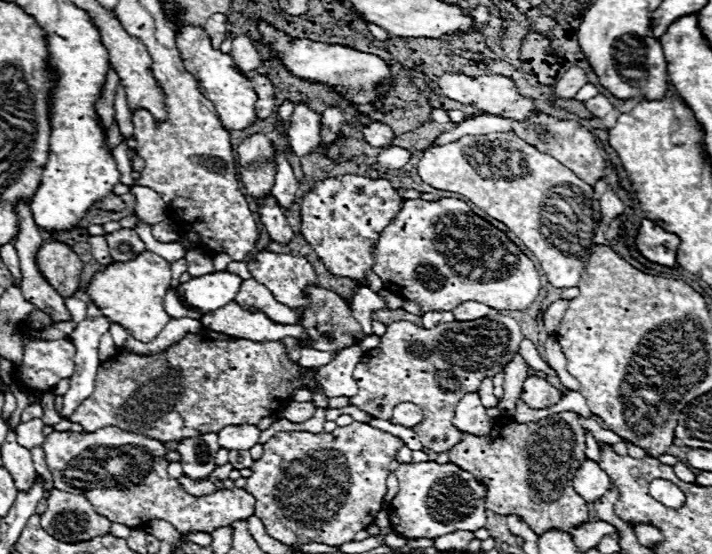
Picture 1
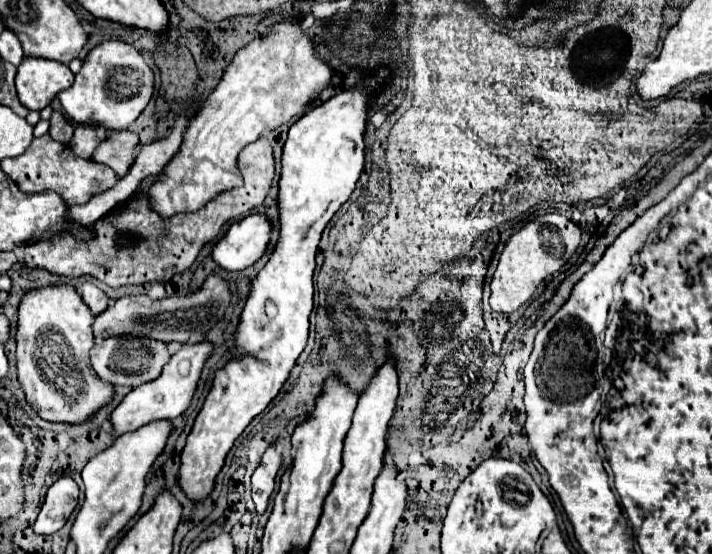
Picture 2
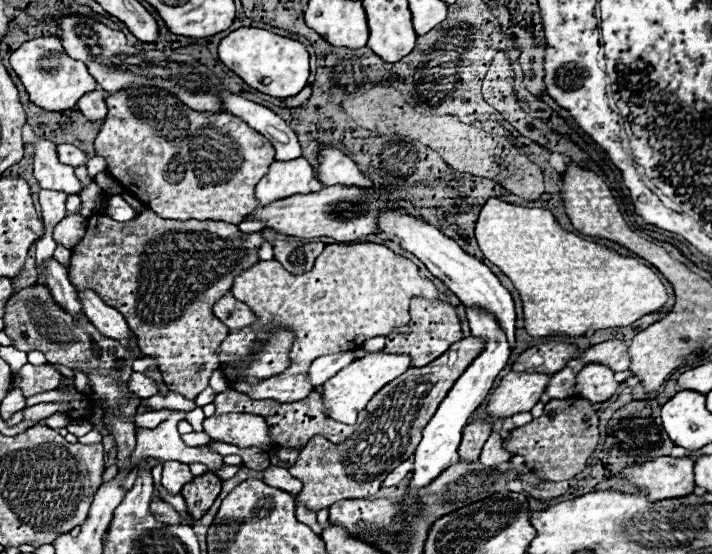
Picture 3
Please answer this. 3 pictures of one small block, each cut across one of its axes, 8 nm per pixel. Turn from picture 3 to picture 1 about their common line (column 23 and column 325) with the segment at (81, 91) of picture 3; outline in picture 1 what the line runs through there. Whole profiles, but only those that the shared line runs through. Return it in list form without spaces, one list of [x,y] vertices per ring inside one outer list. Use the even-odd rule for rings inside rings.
[[[260,22],[258,30],[262,34],[262,42],[272,44],[272,50],[278,54],[278,58],[288,66],[288,70],[292,74],[296,74],[300,78],[306,78],[310,82],[324,82],[328,86],[334,86],[334,88],[342,90],[362,114],[368,114],[370,110],[374,110],[376,106],[382,104],[382,100],[374,92],[374,86],[390,76],[388,64],[382,58],[378,58],[374,54],[352,50],[352,48],[344,48],[344,46],[338,46],[338,44],[312,42],[308,38],[290,40],[282,32],[274,30],[268,22]]]

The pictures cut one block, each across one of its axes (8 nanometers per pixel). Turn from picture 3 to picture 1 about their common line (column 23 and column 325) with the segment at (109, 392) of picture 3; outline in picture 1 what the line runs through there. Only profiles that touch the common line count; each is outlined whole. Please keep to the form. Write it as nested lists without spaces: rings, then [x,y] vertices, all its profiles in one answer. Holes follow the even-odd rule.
[[[316,286],[316,288],[308,288],[308,296],[310,296],[310,306],[304,312],[300,312],[302,316],[300,326],[308,330],[314,344],[300,342],[300,346],[312,346],[316,350],[338,350],[338,348],[358,344],[364,338],[362,326],[354,320],[354,316],[350,314],[350,306],[338,294]]]

